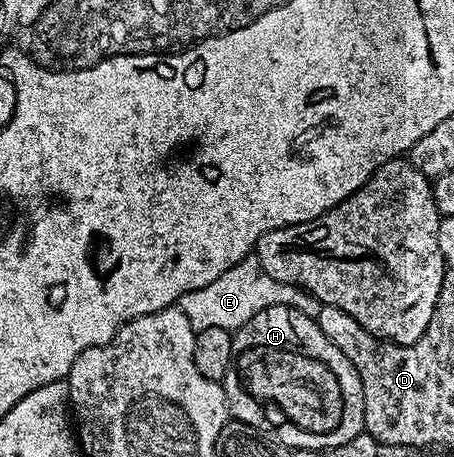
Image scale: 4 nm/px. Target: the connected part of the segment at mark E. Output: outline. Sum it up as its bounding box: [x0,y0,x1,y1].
[178,256,321,332]

